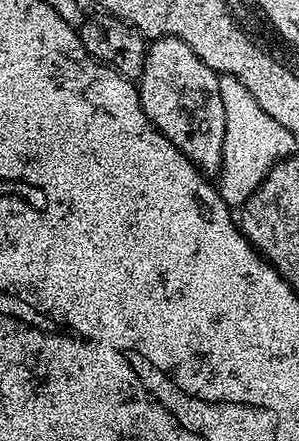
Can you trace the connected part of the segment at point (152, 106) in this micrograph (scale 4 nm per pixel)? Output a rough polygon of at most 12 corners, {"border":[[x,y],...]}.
{"border":[[176,37],[148,44],[143,113],[205,175],[221,169],[219,79]]}

